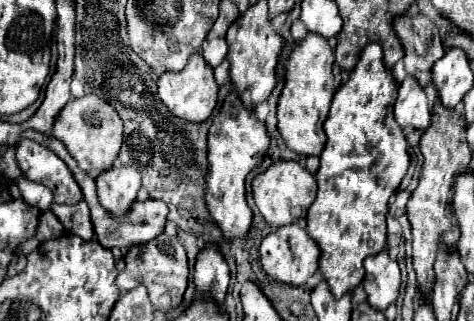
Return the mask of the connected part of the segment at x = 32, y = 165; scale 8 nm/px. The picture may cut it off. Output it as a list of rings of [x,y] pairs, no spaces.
[[[20,140],[16,160],[24,176],[52,190],[56,204],[74,204],[82,200],[82,190],[74,182],[68,166],[48,148],[34,140]]]

